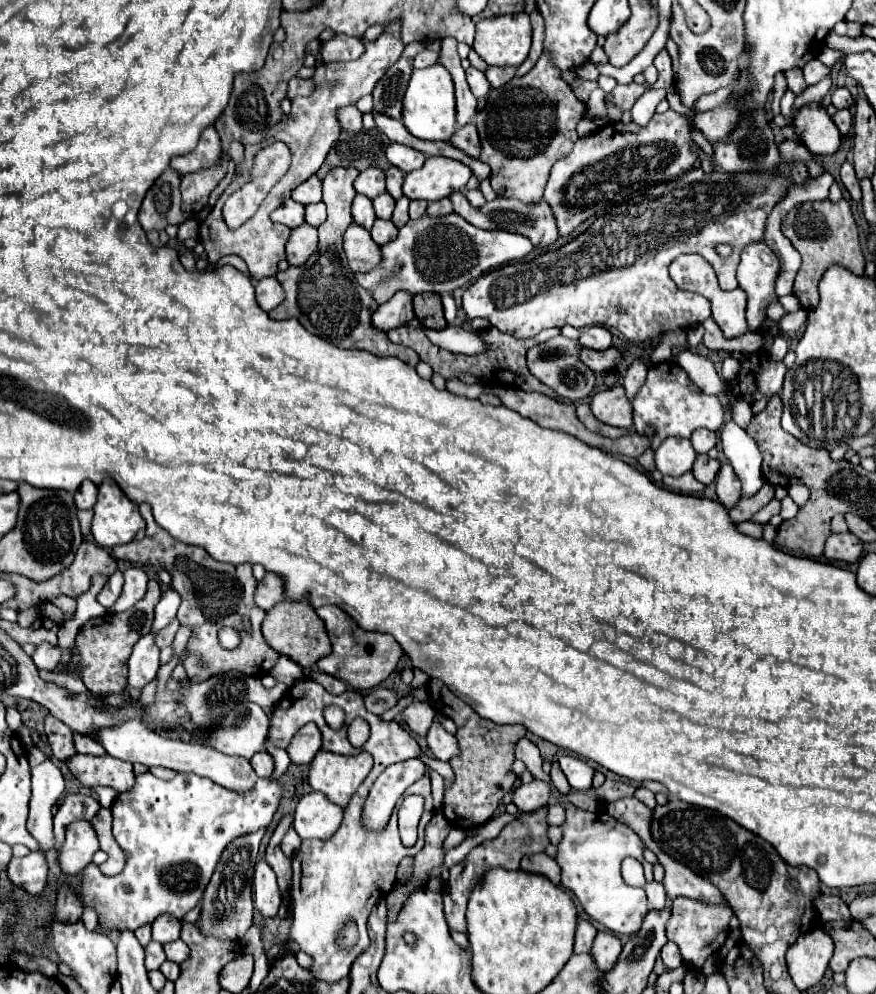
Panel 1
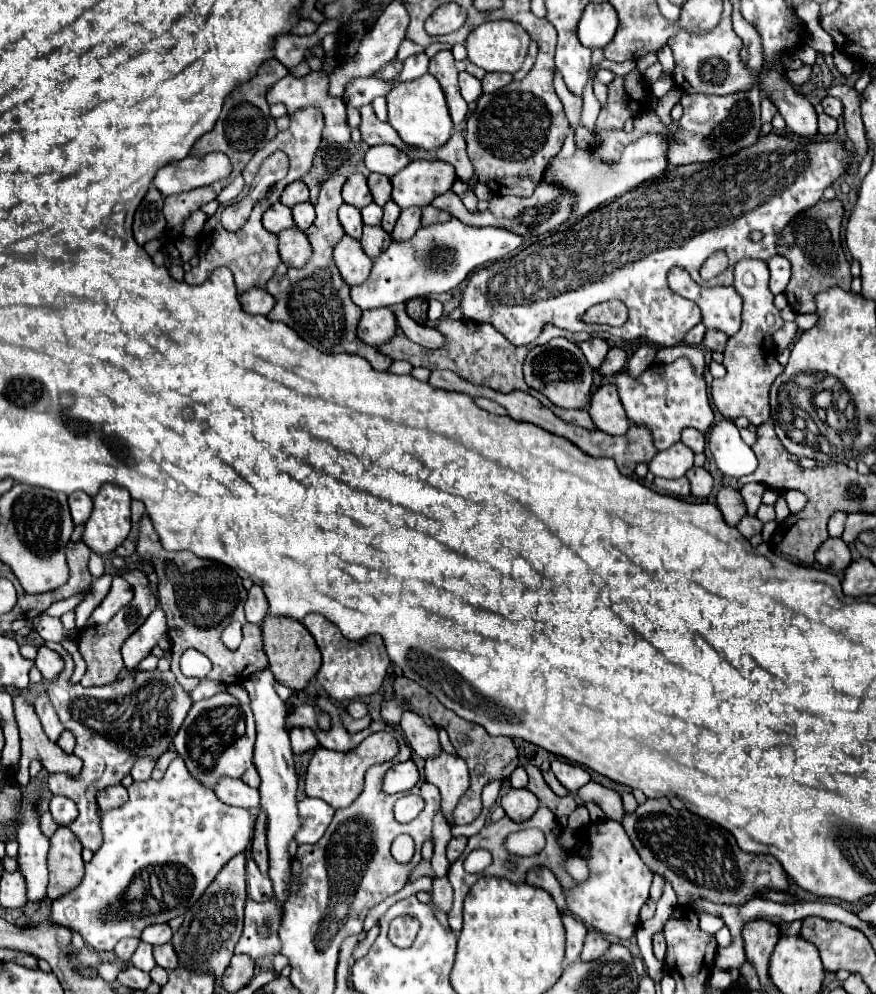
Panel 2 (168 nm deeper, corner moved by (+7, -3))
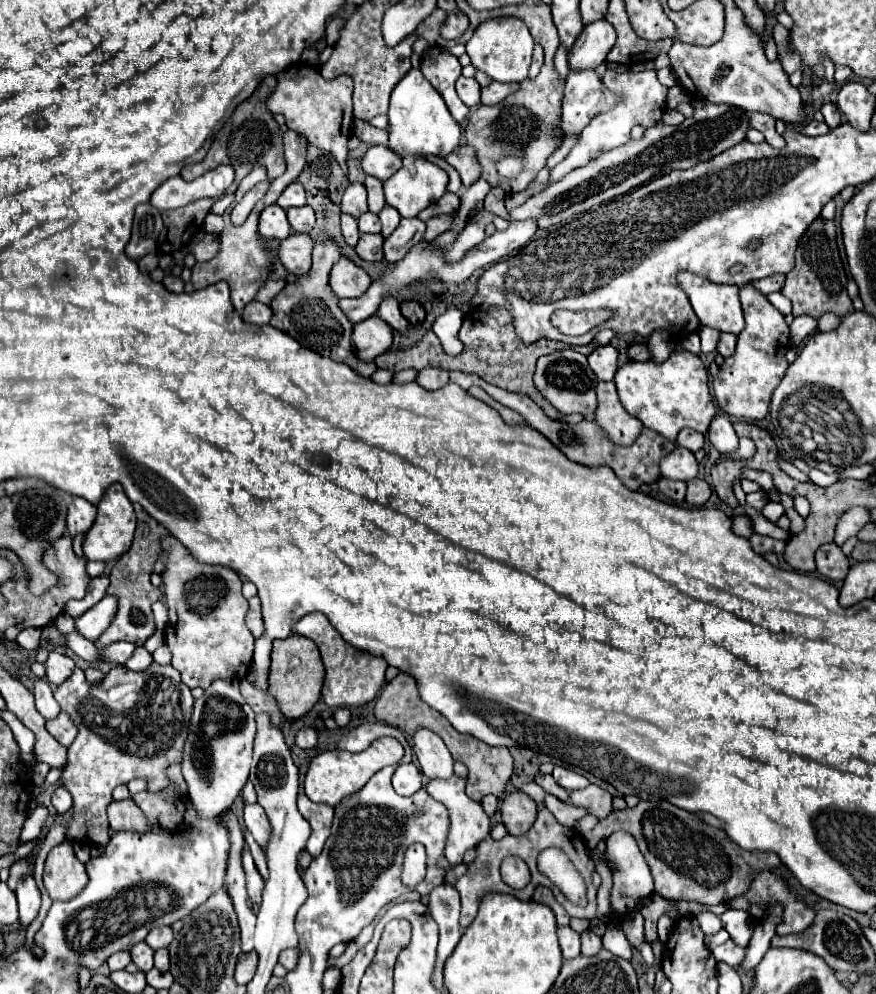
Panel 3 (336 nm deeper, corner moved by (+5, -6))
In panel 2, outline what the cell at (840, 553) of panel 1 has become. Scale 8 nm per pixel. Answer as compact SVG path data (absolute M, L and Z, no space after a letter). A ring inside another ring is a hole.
M827 538L819 546L815 558L825 570L837 572L837 570L845 570L849 566L851 552L849 552L849 546L841 538Z

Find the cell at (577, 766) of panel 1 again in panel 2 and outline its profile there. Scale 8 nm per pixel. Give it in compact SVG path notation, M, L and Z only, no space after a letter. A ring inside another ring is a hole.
M555 760L551 762L551 770L555 772L557 780L569 790L569 792L577 792L581 786L585 786L591 778L589 774L579 768L579 766L573 766L569 762L563 762L563 760Z

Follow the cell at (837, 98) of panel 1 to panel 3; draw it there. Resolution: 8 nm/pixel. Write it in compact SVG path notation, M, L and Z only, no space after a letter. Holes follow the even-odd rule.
M823 103L821 113L823 113L823 117L825 117L825 123L827 123L831 129L835 129L837 125L841 125L841 115L839 115L839 109L837 109L835 103Z

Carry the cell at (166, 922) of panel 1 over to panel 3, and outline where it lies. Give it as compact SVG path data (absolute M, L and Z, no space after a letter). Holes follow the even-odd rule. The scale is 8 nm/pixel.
M157 927L157 929L153 929L153 931L147 935L147 939L145 939L145 943L149 943L151 949L167 947L171 941L173 941L173 931L171 931L171 927Z

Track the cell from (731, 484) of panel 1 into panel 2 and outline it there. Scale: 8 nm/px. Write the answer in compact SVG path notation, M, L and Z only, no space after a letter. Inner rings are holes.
M721 488L721 492L717 494L717 506L723 512L723 518L729 526L737 526L743 514L747 514L741 494L731 488Z

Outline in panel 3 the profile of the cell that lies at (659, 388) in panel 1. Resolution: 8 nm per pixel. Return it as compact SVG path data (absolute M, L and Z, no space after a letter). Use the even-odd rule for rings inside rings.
M673 351L665 363L629 361L617 369L613 381L625 411L673 443L683 427L705 433L717 413L707 385L707 369L699 355L689 351Z

